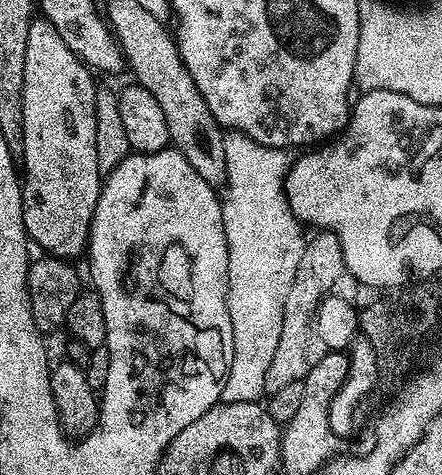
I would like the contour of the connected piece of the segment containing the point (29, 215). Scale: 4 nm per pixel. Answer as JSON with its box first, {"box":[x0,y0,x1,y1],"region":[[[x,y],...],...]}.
{"box":[21,18,104,258],"region":[[[34,18],[30,21],[30,29],[28,30],[28,42],[24,50],[24,94],[22,95],[22,105],[24,106],[24,154],[21,163],[26,164],[26,172],[24,168],[24,183],[22,185],[22,217],[24,218],[24,226],[26,227],[27,237],[35,245],[39,244],[43,249],[43,253],[57,256],[59,258],[75,258],[87,251],[90,242],[90,223],[94,220],[94,211],[96,210],[96,202],[98,195],[102,193],[102,185],[104,183],[103,173],[98,171],[98,163],[96,162],[96,94],[98,88],[94,84],[95,73],[83,64],[81,58],[77,56],[64,42],[64,38],[60,38],[60,34],[45,18]]]}

